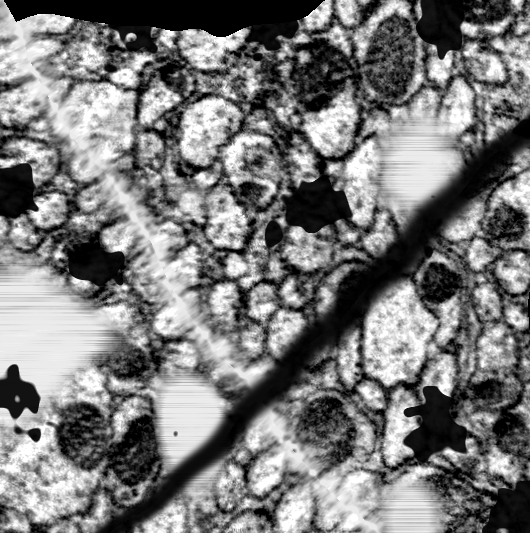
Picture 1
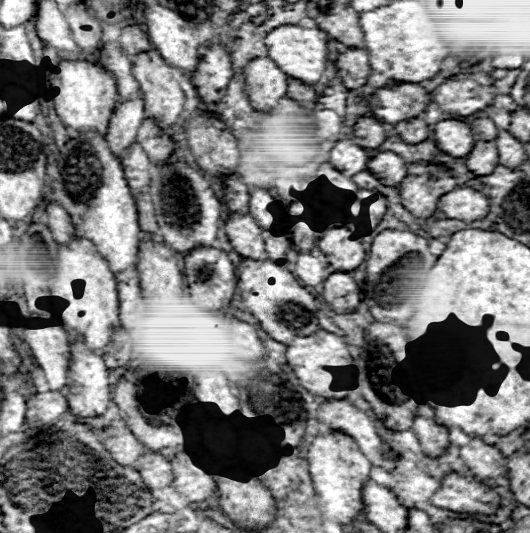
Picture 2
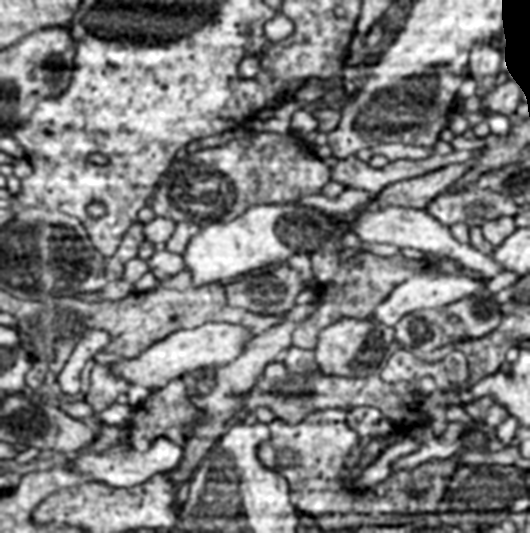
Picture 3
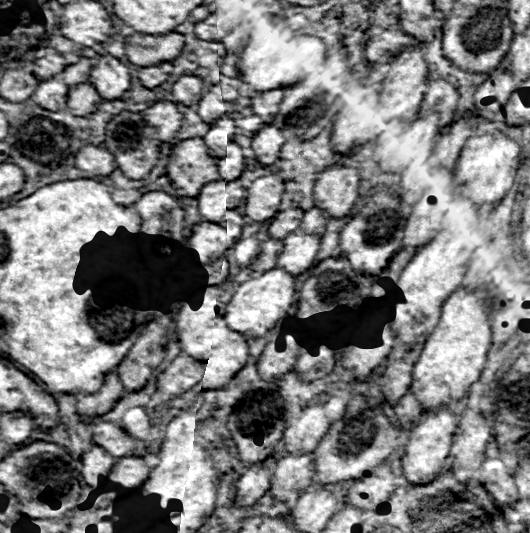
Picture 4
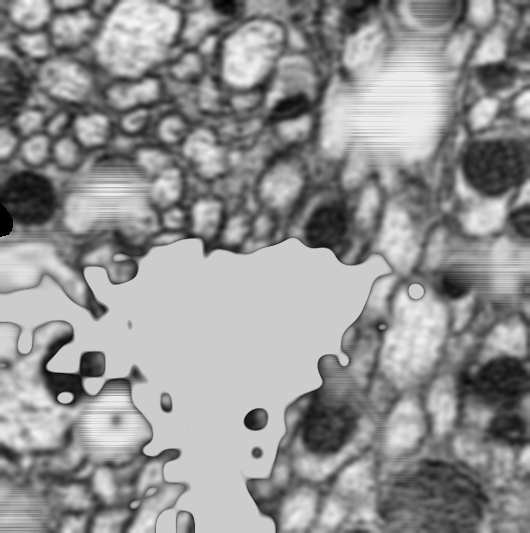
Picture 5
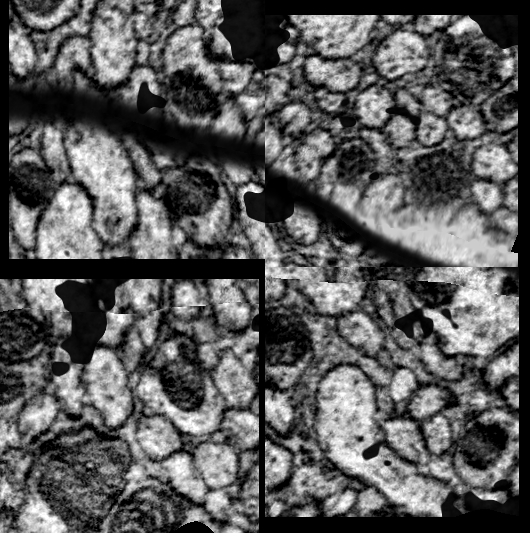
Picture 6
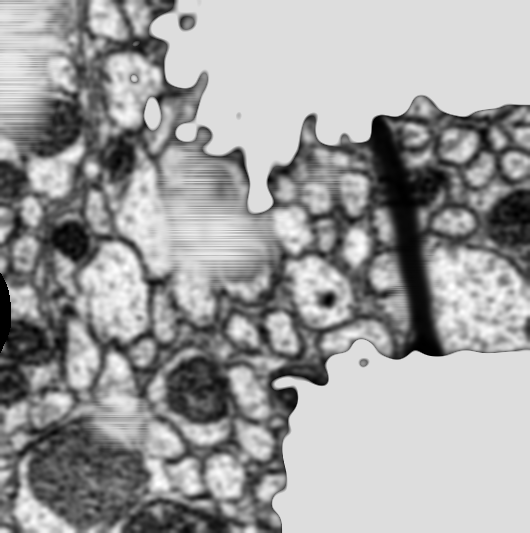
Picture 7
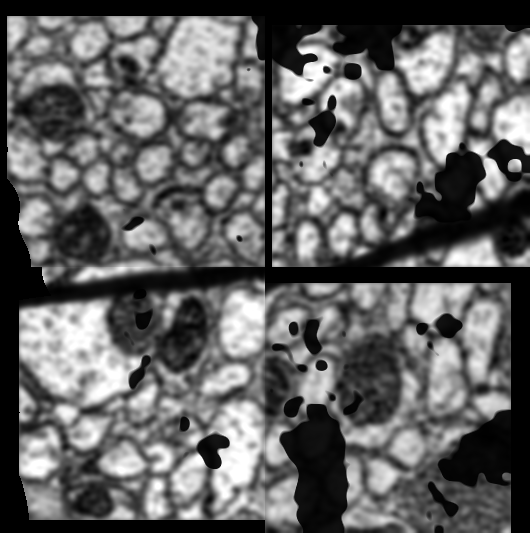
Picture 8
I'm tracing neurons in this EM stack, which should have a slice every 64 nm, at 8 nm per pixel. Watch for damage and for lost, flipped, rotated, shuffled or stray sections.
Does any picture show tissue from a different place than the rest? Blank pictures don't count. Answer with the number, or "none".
3

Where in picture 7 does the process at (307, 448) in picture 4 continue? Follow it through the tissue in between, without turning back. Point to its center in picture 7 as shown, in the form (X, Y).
(254, 402)

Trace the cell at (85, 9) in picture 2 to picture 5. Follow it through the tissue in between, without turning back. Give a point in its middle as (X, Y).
(460, 41)

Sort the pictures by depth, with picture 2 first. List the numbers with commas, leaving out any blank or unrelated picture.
2, 8, 1, 7, 5, 6, 4

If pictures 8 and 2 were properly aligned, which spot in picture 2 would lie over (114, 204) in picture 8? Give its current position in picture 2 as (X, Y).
(495, 177)

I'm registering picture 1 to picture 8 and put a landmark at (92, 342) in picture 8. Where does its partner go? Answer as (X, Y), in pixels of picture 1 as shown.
(42, 454)

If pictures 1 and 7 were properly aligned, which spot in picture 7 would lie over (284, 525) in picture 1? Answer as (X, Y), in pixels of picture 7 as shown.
(232, 481)

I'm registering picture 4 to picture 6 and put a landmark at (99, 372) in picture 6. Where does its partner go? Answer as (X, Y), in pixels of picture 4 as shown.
(444, 425)

